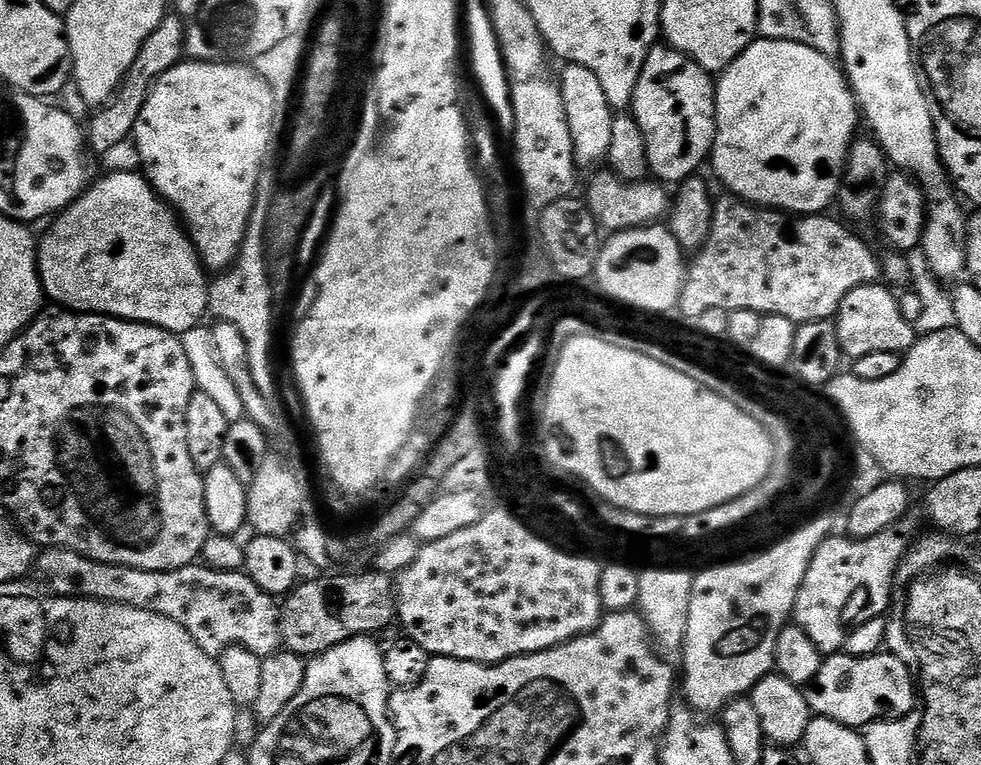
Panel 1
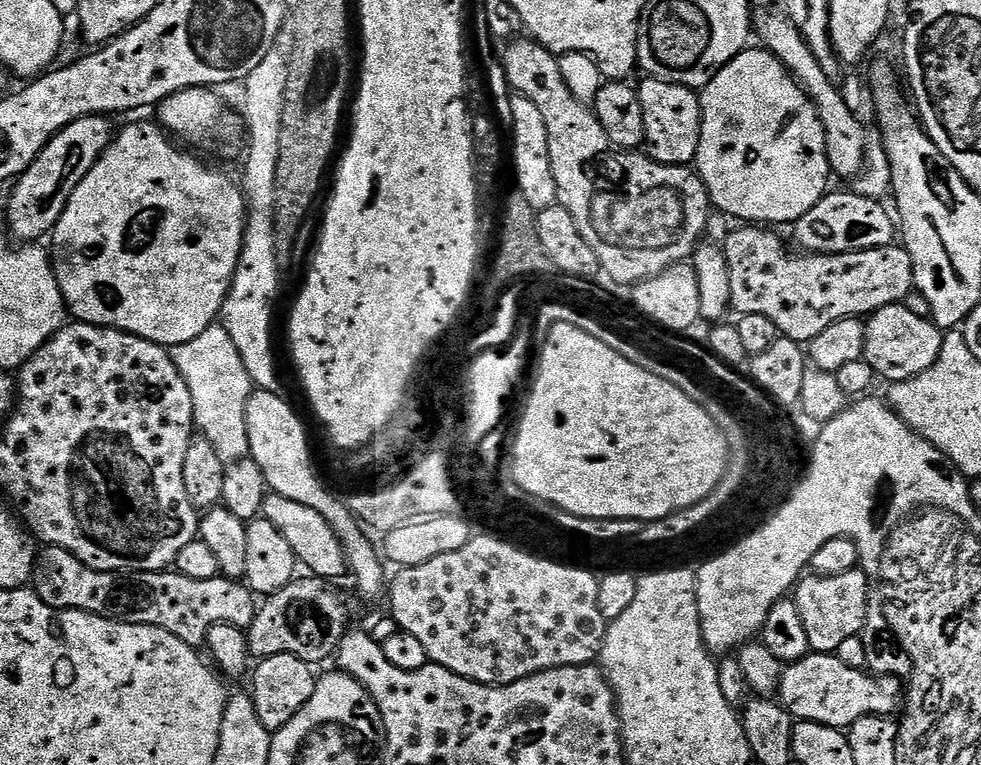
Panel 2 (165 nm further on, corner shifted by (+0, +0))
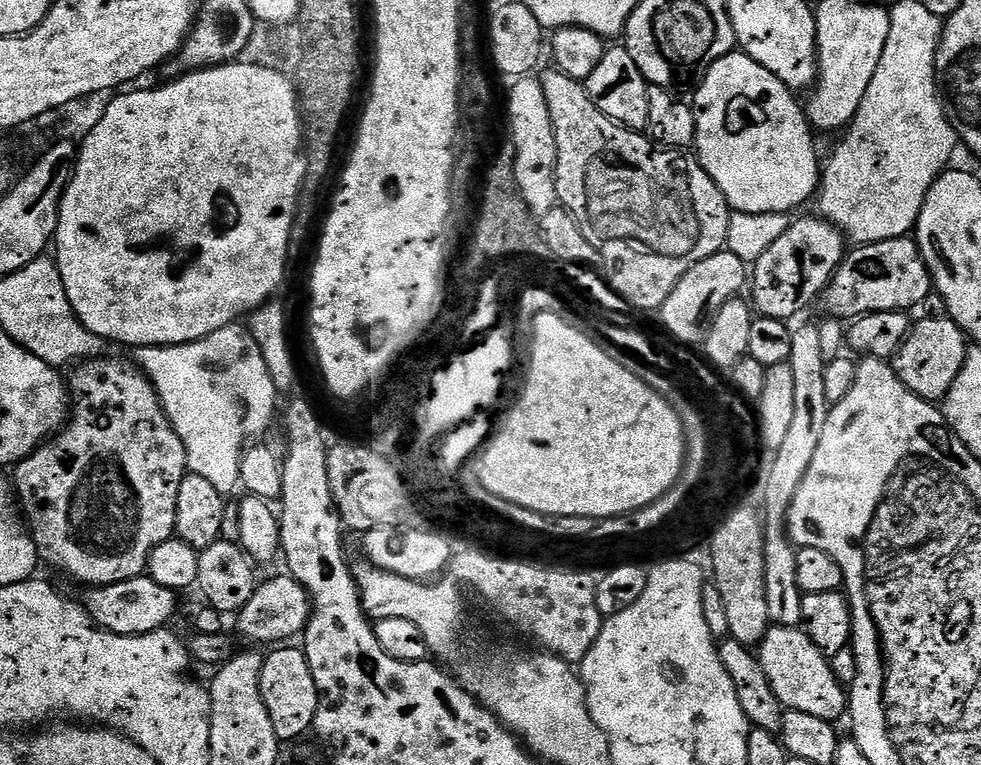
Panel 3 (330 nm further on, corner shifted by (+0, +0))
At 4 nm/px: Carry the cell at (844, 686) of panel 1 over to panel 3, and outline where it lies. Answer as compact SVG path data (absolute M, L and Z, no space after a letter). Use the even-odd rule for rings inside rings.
M779 626L769 627L768 633L758 645L758 655L762 662L762 670L766 670L766 678L770 678L770 690L778 694L778 702L783 704L789 712L801 712L811 714L814 718L823 720L839 721L839 716L845 715L848 707L848 693L845 685L834 674L829 657L824 655L814 642L805 634L803 627L781 628Z

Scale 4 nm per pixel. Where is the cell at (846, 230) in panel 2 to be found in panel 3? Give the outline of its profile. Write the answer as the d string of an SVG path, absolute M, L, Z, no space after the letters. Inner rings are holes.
M819 215L793 219L785 232L766 249L766 254L762 254L762 258L751 265L750 300L755 311L759 315L788 322L791 316L810 307L812 299L815 296L817 299L828 287L832 273L844 260L844 244L846 237L843 232Z

